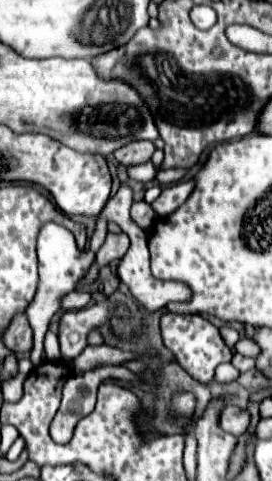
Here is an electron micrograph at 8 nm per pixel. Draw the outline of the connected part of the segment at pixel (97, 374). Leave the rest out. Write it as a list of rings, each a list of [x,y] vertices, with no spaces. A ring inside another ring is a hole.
[[[106,367],[96,371],[74,371],[68,377],[64,383],[60,409],[50,425],[50,435],[56,443],[68,443],[76,423],[94,411],[98,385],[104,379],[110,379],[106,375]]]

